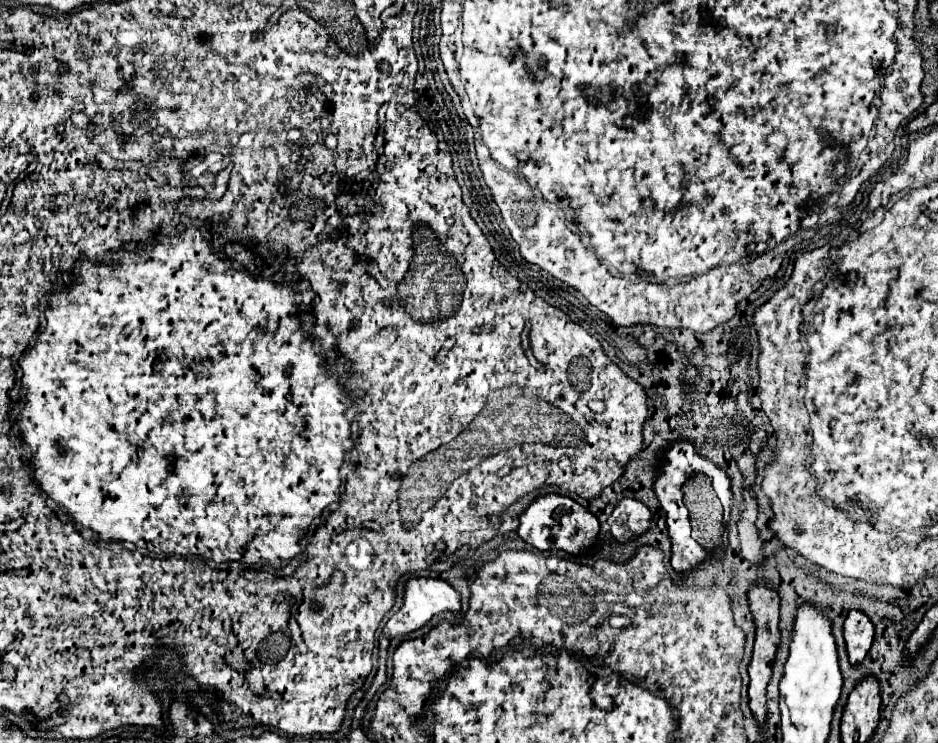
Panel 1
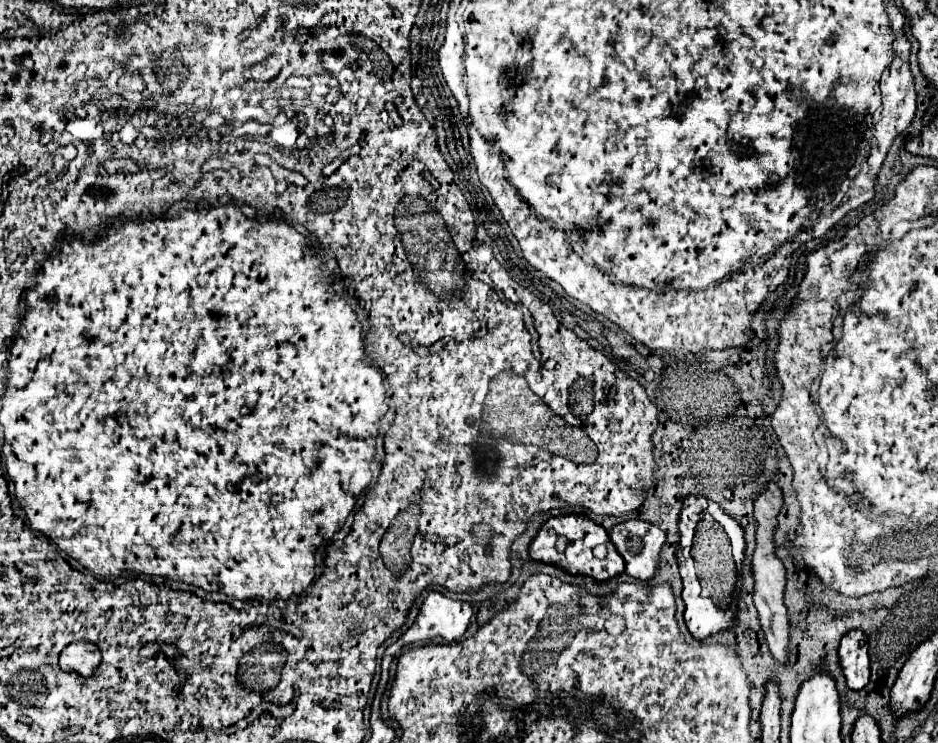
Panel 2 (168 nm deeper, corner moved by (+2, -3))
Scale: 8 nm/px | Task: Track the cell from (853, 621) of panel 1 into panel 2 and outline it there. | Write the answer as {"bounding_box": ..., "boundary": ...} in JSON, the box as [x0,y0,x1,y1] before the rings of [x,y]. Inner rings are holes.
{"bounding_box":[839,629,869,689],"boundary":[[[853,629],[843,635],[839,647],[841,669],[851,689],[863,689],[869,683],[869,639],[863,631]]]}

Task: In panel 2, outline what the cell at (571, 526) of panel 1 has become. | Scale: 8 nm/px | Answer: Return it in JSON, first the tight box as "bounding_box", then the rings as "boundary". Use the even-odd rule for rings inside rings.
{"bounding_box":[529,513,625,581],"boundary":[[[569,513],[569,515],[557,515],[557,517],[549,517],[537,531],[537,535],[533,537],[531,545],[529,545],[529,555],[537,561],[545,561],[545,563],[551,563],[551,565],[559,565],[563,569],[567,569],[569,573],[581,573],[581,575],[589,575],[593,577],[595,581],[605,581],[605,579],[611,579],[619,573],[625,571],[625,563],[621,559],[621,555],[617,553],[615,545],[611,543],[611,551],[609,551],[609,557],[605,559],[597,559],[593,555],[593,547],[595,545],[609,545],[609,535],[607,531],[593,523],[587,515],[575,515],[575,513]]]}

